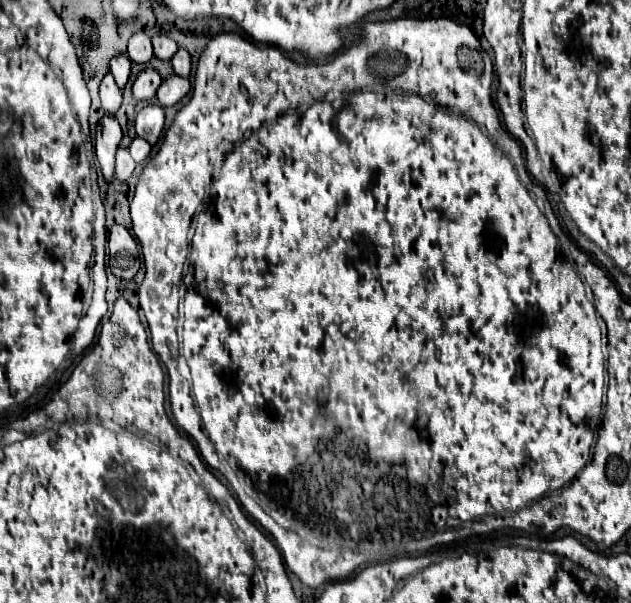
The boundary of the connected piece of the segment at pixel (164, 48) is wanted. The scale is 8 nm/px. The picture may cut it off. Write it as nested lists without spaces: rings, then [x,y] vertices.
[[[155,36],[153,38],[153,52],[155,52],[155,58],[167,62],[173,58],[173,54],[177,52],[177,42],[171,40],[169,36]]]

